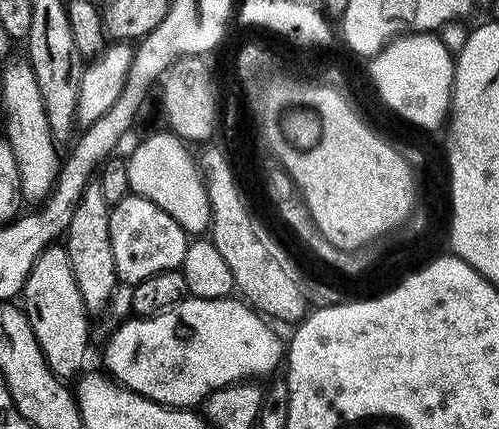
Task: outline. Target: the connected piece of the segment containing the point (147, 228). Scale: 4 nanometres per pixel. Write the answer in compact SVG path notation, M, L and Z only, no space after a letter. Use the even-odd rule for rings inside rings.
M128 193L117 205L111 207L109 216L109 245L113 247L115 276L124 287L136 286L149 276L157 276L166 270L178 270L185 260L189 235L186 230L157 204Z

